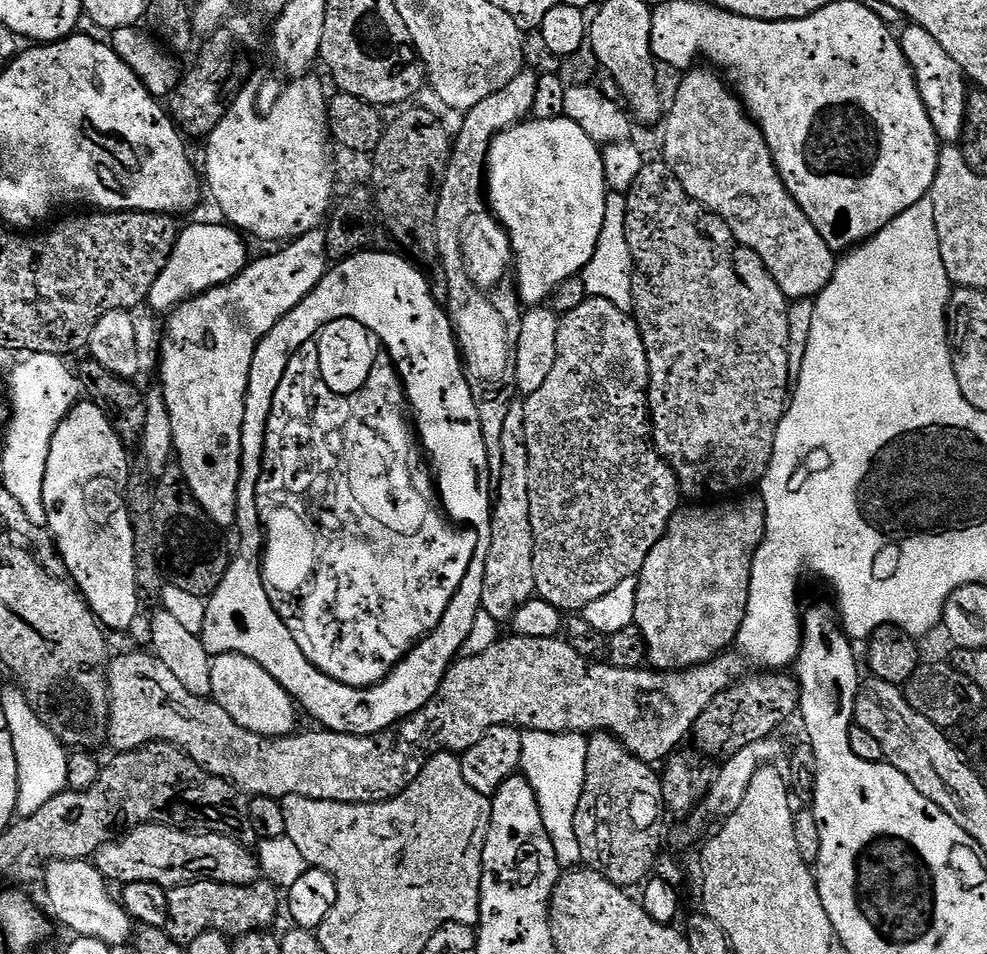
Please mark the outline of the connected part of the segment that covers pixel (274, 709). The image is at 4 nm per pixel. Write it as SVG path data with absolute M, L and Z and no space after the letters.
M238 654L215 657L210 670L210 686L211 699L222 706L238 726L263 736L290 736L297 731L297 709L292 697L281 684L270 678L270 674L266 674L266 670L262 670L262 666L258 666L258 662Z

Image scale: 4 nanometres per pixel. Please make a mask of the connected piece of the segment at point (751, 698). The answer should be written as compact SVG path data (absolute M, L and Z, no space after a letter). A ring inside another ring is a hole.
M764 674L761 680L741 679L727 688L722 694L702 710L694 725L694 740L705 753L713 752L719 758L727 758L742 746L750 746L754 742L762 742L777 735L776 731L787 722L791 716L797 715L800 706L800 684L795 675ZM788 675L788 676L784 676Z

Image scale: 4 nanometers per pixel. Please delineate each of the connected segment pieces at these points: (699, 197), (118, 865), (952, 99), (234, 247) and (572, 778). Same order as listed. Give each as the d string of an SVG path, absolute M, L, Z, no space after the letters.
M693 66L683 73L680 85L676 88L676 97L670 100L666 108L664 128L663 163L682 182L682 190L690 194L701 206L721 216L730 226L737 244L746 246L766 262L766 270L774 274L774 282L789 301L811 300L820 295L828 285L836 269L837 253L814 230L814 222L806 218L804 211L794 202L790 190L782 182L776 169L770 146L762 134L759 123L748 115L743 100L730 87L729 81L715 67Z
M141 824L128 831L120 834L125 836L108 839L94 857L96 869L113 885L150 882L171 890L179 884L192 884L195 880L254 884L261 879L260 863L253 849L233 837L222 836L219 832L181 830L166 824Z
M914 23L907 25L908 29L899 33L900 49L906 62L912 67L918 90L922 94L922 102L926 106L926 114L930 114L930 126L934 126L936 137L945 145L952 146L959 141L964 133L964 119L966 118L966 102L970 91L969 81L963 70L938 46L938 41L924 28Z
M227 223L220 224L192 224L181 231L176 238L176 245L166 262L162 266L162 274L150 286L150 294L146 301L147 307L156 312L171 313L172 309L191 300L194 296L201 296L219 284L228 284L250 262L248 256L249 241L237 229Z
M522 731L520 772L530 782L530 786L534 786L546 834L564 870L571 870L581 863L578 834L574 830L574 814L578 810L586 782L587 749L587 739L579 732Z

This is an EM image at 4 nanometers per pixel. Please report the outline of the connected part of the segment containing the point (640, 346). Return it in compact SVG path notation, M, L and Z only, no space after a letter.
M597 296L582 302L575 310L563 313L558 326L558 358L554 358L554 370L550 370L546 382L539 390L523 401L526 414L526 450L530 466L530 526L534 530L534 578L536 596L550 602L561 614L580 614L590 602L602 598L602 594L614 590L618 582L626 582L631 576L639 577L642 566L662 538L670 518L682 504L680 481L674 470L665 462L650 443L650 413L648 410L648 359L646 346L635 319L629 313L618 310L614 302L606 302Z

